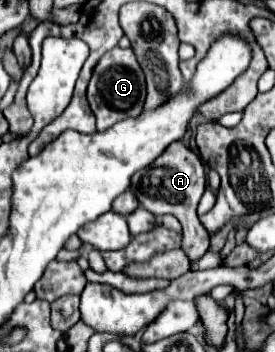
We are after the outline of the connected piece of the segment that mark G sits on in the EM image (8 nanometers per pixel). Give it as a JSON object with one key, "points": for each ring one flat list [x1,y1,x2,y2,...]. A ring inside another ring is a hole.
{"points":[[114,48,110,52,106,52,100,62,96,64,94,72,92,72,92,80,88,84,88,102,92,112,96,114,96,126,98,132,108,130,110,126,114,126,120,120,126,118,136,118,142,112,144,106,144,98,146,98,146,82,144,82,144,72,134,56,134,50,128,48]]}

